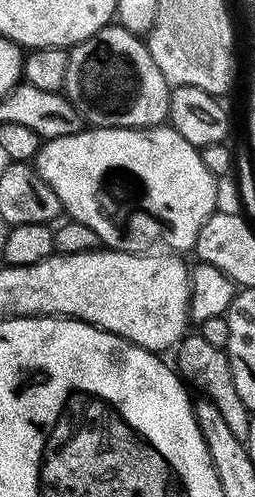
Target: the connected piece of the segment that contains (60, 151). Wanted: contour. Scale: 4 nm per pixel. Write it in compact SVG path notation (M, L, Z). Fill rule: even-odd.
M170 125L152 127L97 127L80 129L71 135L47 139L36 156L39 178L62 202L63 212L96 233L107 248L115 251L149 252L159 248L174 253L195 250L197 234L218 203L218 183L202 160L202 152Z

